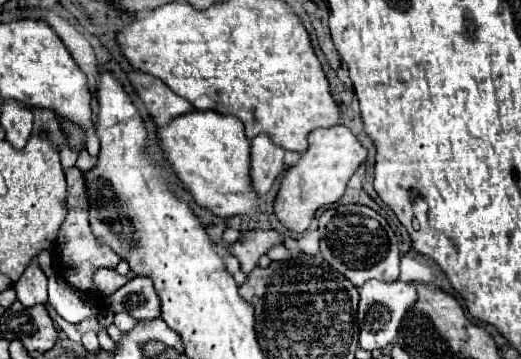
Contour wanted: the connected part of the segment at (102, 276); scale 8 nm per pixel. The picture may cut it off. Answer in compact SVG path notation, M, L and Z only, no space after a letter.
M97 270L95 272L95 286L101 296L111 296L113 292L117 292L121 286L125 286L133 278L135 278L133 272L129 272L127 276L121 276L115 270Z

